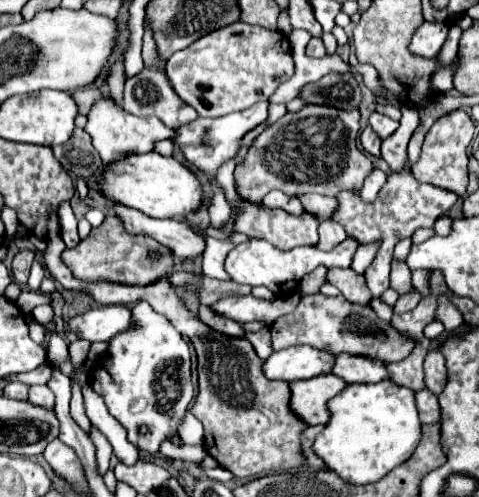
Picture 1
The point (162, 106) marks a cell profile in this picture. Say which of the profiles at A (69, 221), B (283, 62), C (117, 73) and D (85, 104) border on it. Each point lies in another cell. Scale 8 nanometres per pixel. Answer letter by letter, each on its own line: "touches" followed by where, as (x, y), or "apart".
A: apart
B: touches (180, 97)
C: touches (123, 92)
D: apart

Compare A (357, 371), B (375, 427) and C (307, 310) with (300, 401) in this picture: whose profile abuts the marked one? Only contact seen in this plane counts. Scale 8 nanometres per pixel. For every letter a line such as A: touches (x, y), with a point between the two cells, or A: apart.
A: touches (341, 377)
B: touches (331, 399)
C: apart

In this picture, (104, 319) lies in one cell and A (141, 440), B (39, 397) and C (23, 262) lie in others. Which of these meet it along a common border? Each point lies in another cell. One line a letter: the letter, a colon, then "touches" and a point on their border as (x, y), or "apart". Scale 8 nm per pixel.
A: touches (126, 330)
B: apart
C: apart

